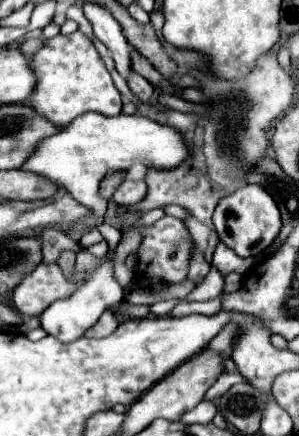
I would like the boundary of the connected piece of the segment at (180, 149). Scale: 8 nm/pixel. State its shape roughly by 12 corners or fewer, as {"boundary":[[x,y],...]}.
{"boundary":[[84,113],[36,143],[20,169],[46,177],[96,222],[98,185],[138,161],[172,169],[186,145],[172,127]]}

